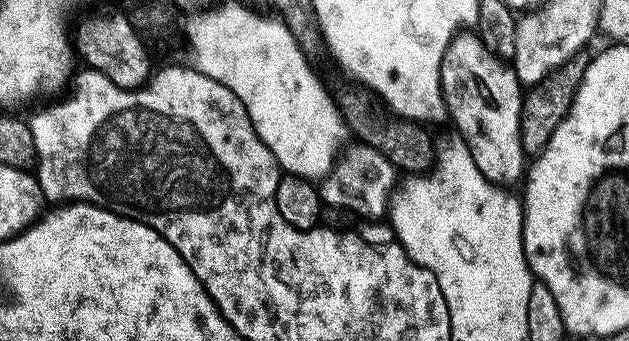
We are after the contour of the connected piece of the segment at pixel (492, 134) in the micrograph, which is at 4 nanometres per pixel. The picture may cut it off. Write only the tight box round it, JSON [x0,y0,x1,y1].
[441,31,527,186]

